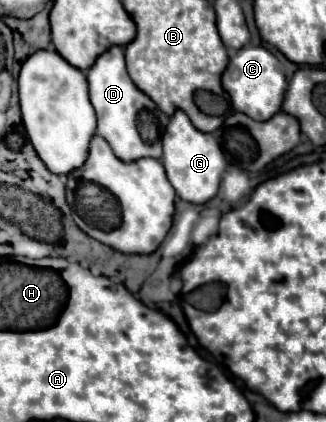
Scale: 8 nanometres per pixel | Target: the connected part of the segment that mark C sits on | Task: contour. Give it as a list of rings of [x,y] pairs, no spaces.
[[[246,45],[238,49],[236,55],[230,59],[230,65],[222,75],[222,85],[224,91],[230,95],[232,107],[236,111],[246,113],[254,121],[268,121],[280,111],[288,83],[282,63],[268,49]]]

